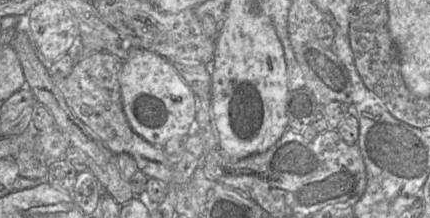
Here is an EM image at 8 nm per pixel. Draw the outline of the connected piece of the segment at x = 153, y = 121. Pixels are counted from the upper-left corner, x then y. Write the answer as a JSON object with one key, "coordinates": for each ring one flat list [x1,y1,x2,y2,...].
{"coordinates":[[132,48,129,51,122,65,120,91,123,111,131,128,153,145,164,147,171,138,188,135,191,125,194,127,198,111,197,96,179,77,171,62,152,51,143,48]]}

